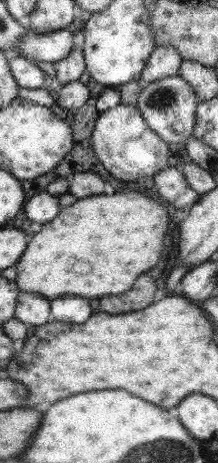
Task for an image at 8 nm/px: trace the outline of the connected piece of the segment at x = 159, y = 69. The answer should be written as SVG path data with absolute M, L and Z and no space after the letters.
M156 46L147 57L139 79L155 82L162 78L175 76L182 63L179 53L172 46Z

